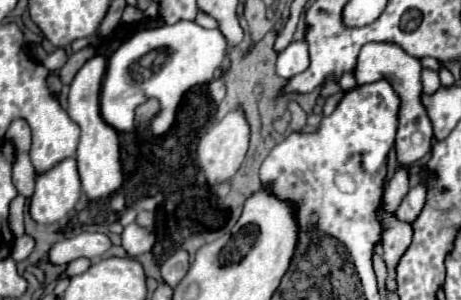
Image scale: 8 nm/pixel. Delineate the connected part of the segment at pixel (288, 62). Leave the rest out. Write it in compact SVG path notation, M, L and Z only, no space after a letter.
M293 41L285 51L279 53L275 71L283 79L291 79L309 67L309 49L305 41Z

